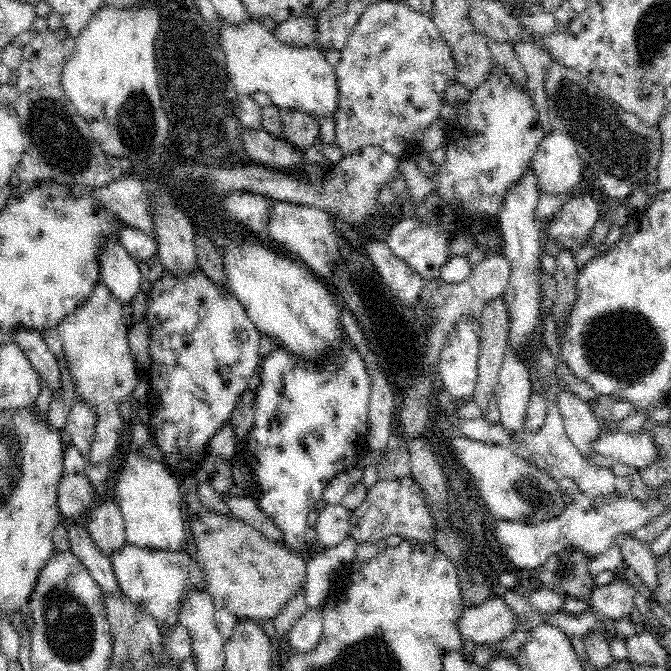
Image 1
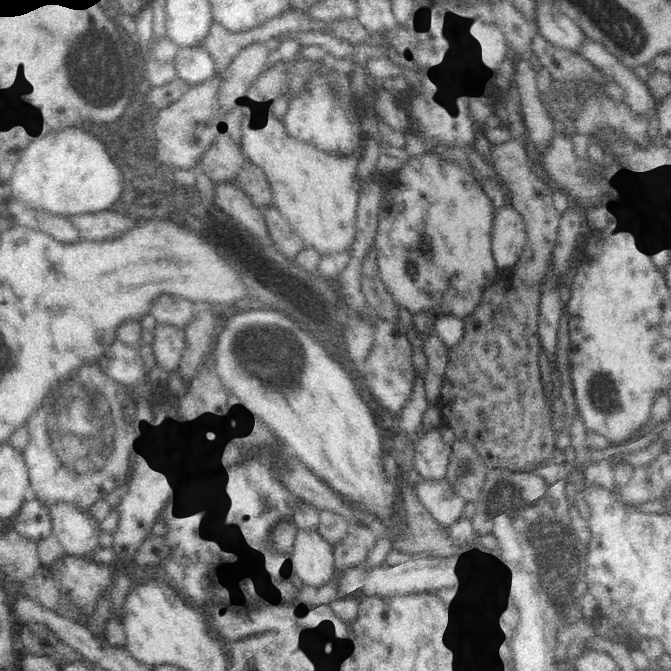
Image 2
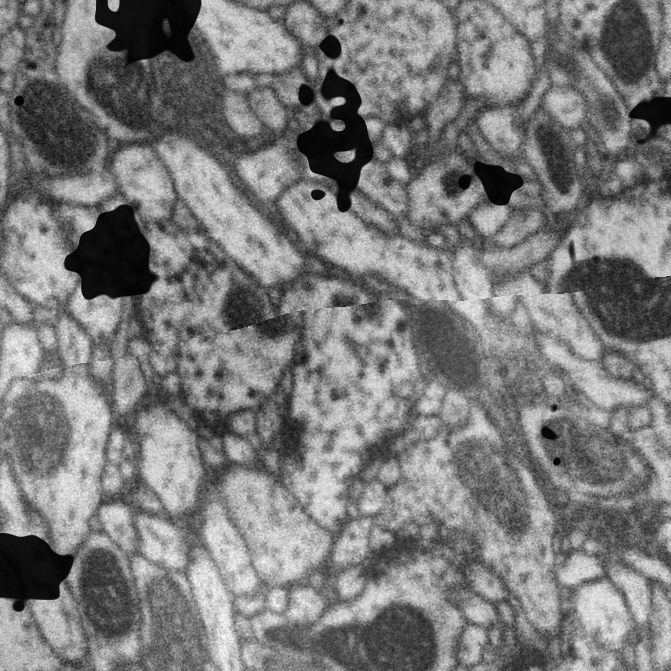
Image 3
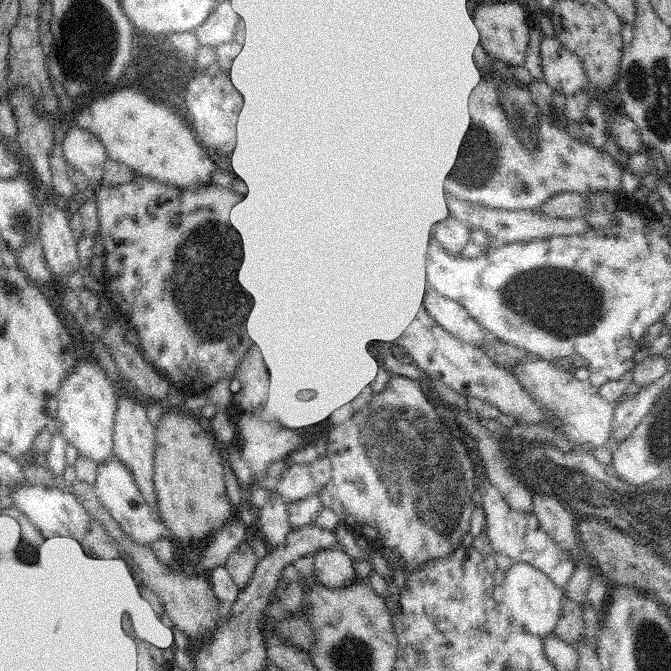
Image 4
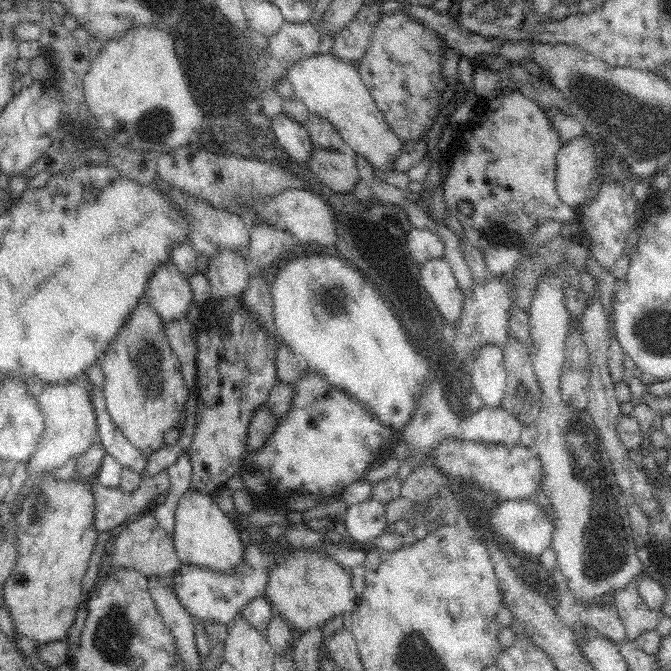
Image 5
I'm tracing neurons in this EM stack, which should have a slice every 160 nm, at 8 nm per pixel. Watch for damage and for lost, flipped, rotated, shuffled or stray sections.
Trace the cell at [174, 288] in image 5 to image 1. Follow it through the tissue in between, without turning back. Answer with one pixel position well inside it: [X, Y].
[120, 271]

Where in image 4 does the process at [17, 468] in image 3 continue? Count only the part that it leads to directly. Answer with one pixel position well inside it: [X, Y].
[18, 361]

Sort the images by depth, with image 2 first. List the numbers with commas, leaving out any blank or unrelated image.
2, 5, 1, 3, 4

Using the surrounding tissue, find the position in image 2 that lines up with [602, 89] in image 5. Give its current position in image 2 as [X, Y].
[540, 143]

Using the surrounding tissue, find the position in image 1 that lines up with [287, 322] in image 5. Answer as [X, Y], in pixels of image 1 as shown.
[258, 324]

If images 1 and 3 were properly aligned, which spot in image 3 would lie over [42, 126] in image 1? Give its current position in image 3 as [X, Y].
[36, 121]

